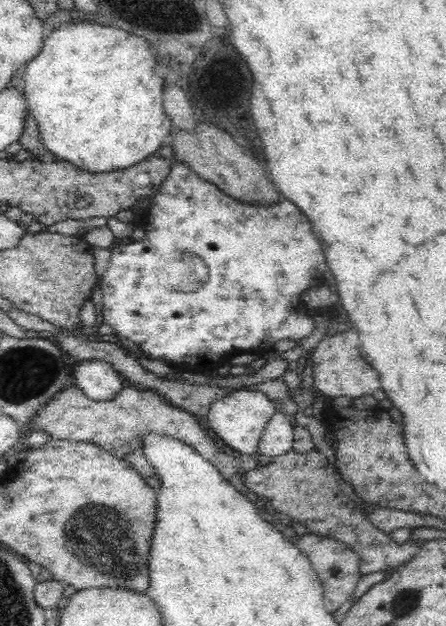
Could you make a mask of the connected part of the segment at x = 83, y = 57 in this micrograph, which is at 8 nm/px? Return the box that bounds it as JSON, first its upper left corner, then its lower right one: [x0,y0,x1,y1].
[22,21,173,173]

